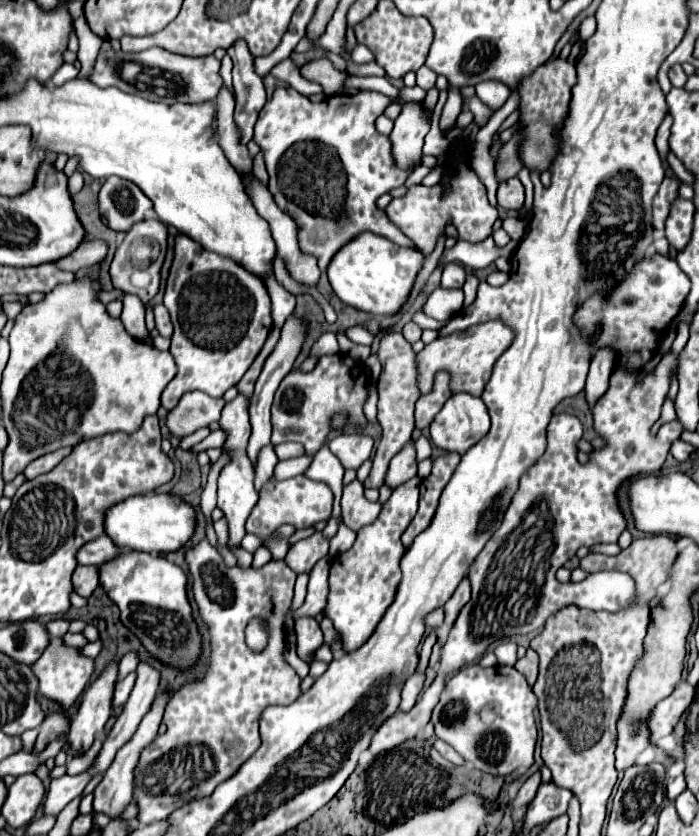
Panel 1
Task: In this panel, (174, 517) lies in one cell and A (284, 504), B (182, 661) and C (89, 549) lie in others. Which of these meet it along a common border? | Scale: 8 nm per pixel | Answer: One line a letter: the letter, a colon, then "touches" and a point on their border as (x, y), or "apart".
A: apart
B: touches (143, 551)
C: touches (114, 542)

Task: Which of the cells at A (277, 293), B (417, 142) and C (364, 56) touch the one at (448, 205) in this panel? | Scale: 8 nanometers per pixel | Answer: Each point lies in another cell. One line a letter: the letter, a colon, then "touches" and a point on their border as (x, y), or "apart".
A: apart
B: apart
C: apart

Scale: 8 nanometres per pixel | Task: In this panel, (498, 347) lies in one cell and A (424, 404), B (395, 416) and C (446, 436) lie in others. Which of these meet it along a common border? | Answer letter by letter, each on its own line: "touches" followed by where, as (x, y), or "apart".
A: touches (434, 381)
B: touches (416, 374)
C: touches (467, 393)

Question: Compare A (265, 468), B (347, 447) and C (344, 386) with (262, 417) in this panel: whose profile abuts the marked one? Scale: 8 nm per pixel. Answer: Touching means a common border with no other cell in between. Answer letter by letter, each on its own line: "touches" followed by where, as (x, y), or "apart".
A: touches (258, 451)
B: apart
C: touches (272, 403)

